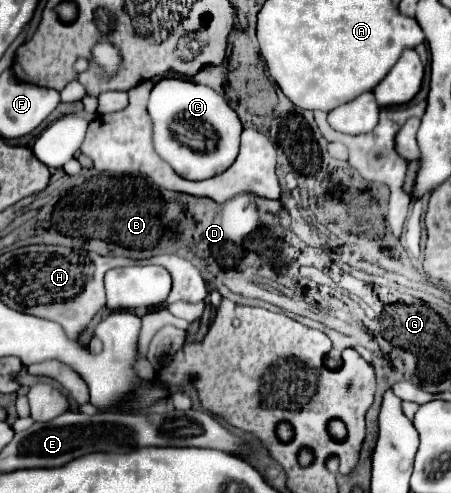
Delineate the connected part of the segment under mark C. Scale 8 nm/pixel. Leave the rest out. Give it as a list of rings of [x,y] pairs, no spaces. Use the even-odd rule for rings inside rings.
[[[178,78],[160,80],[150,92],[148,114],[152,116],[152,122],[154,122],[156,152],[186,180],[206,180],[224,172],[230,164],[234,164],[238,156],[242,124],[238,120],[238,114],[228,106],[228,102],[212,88],[178,80]],[[192,128],[202,128],[202,136],[198,136],[198,130],[192,130]],[[194,134],[196,134],[196,140],[202,140],[202,148],[200,144],[198,148],[184,146],[190,142],[194,144]]]

